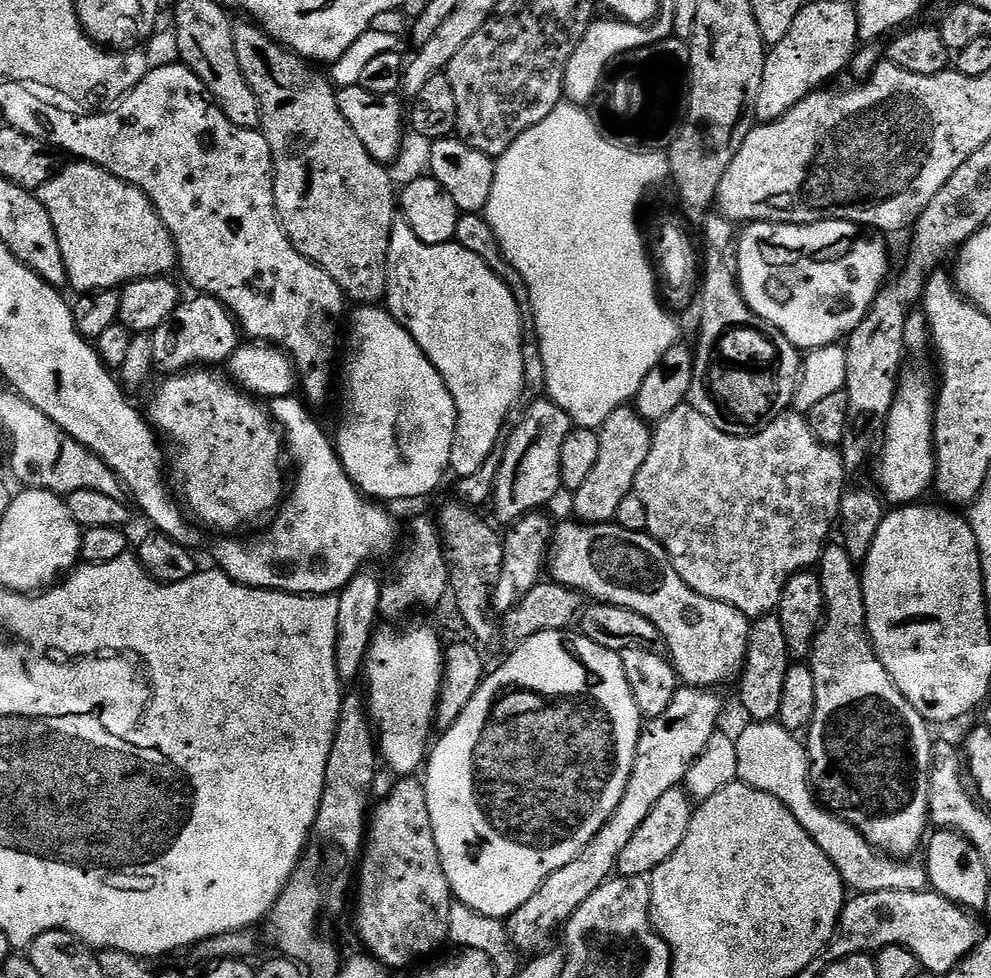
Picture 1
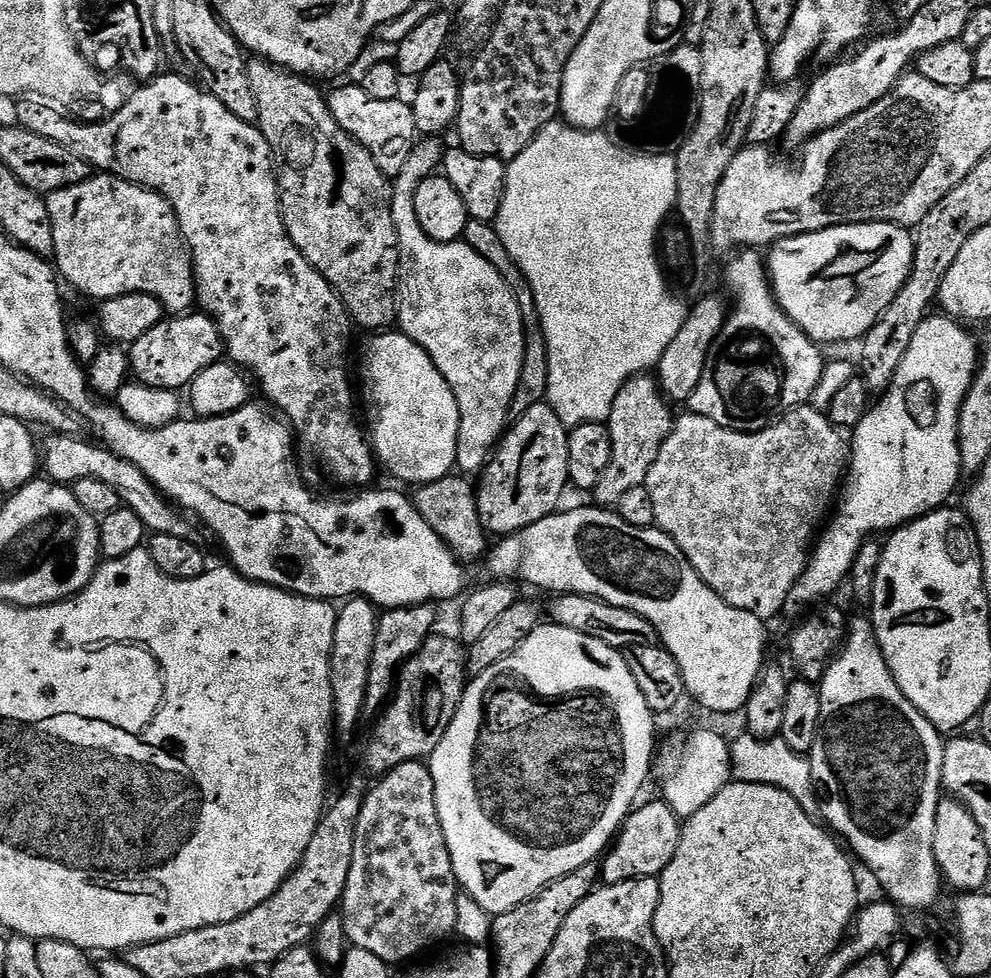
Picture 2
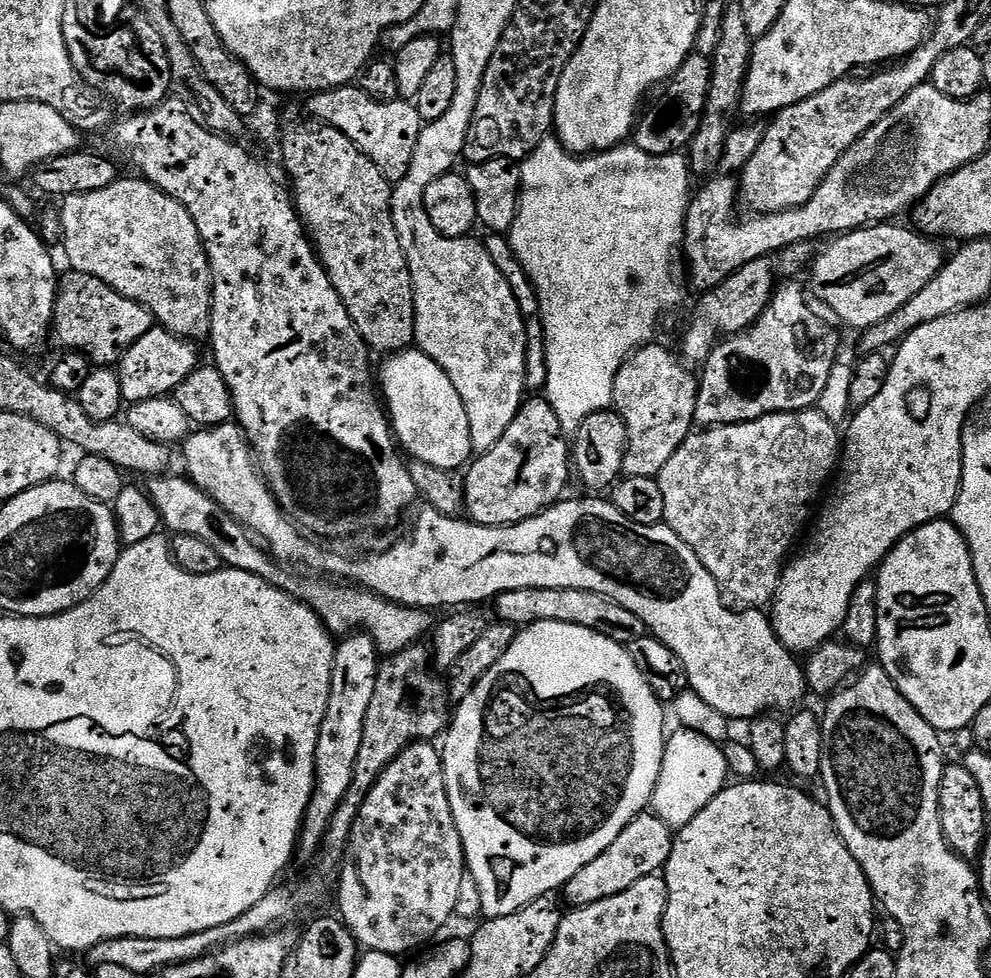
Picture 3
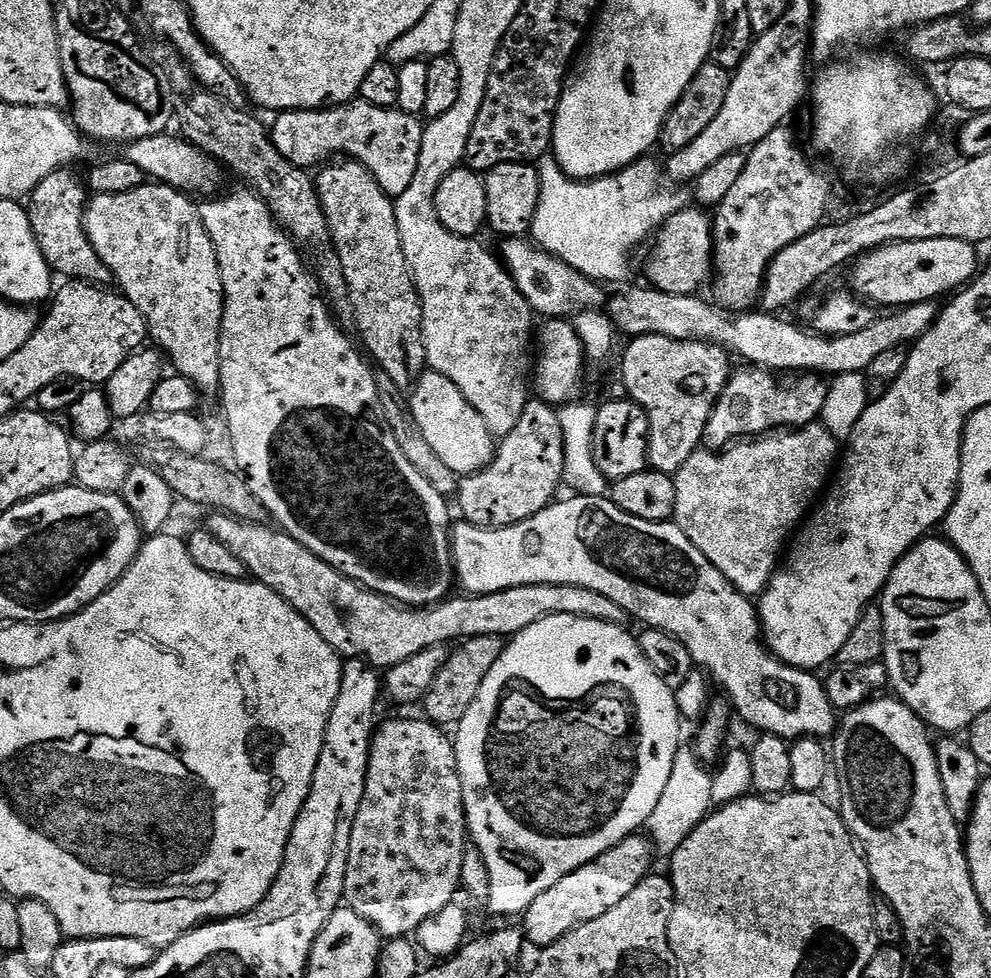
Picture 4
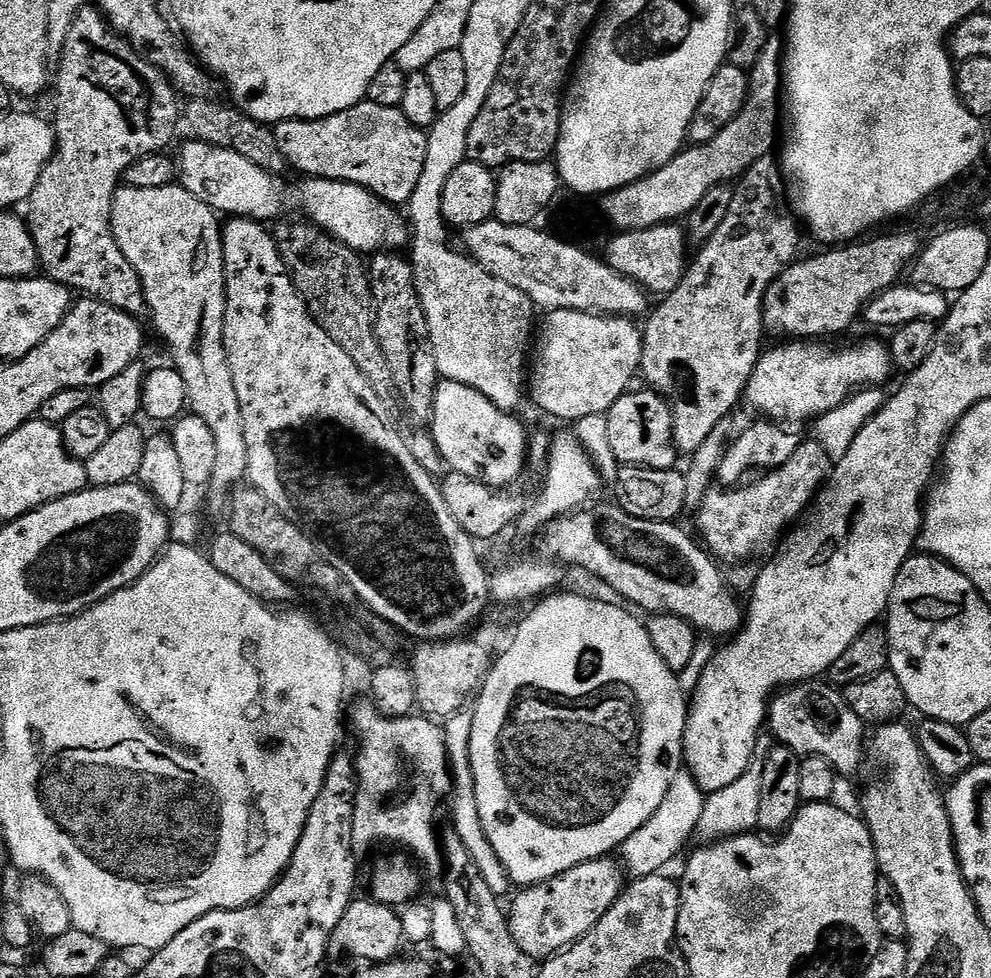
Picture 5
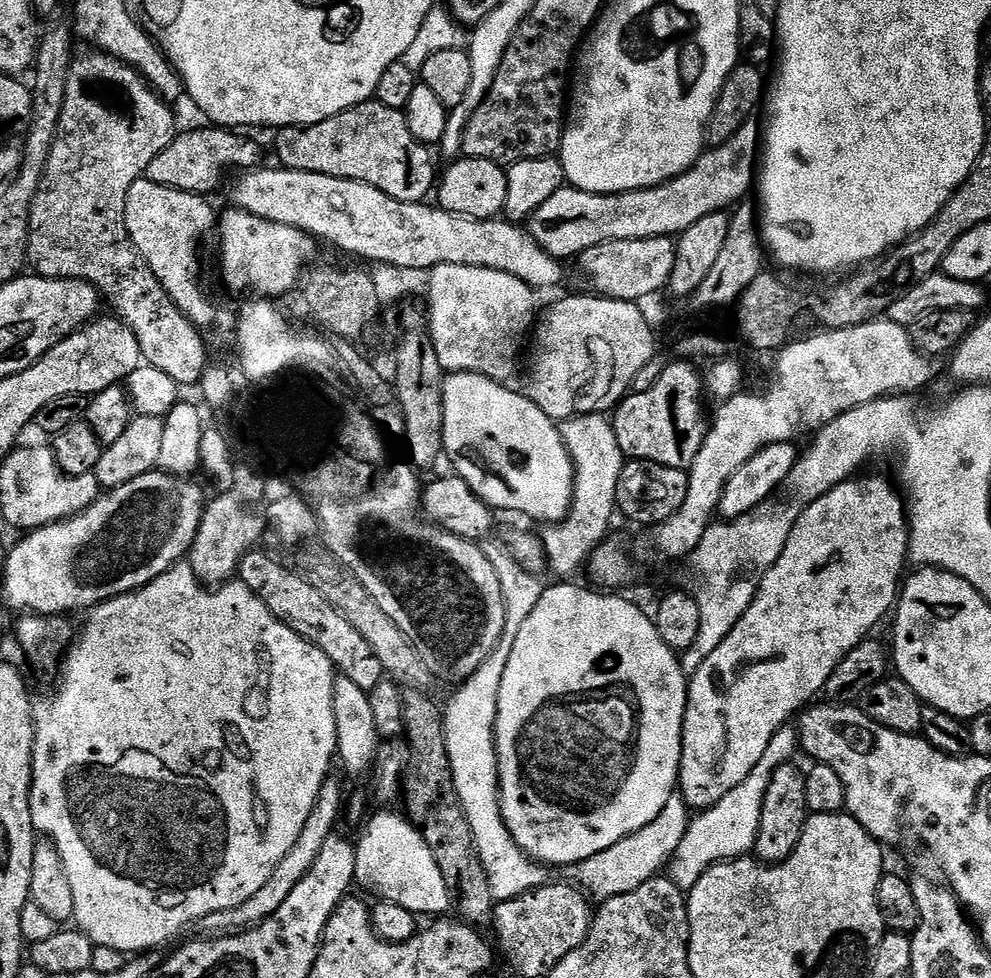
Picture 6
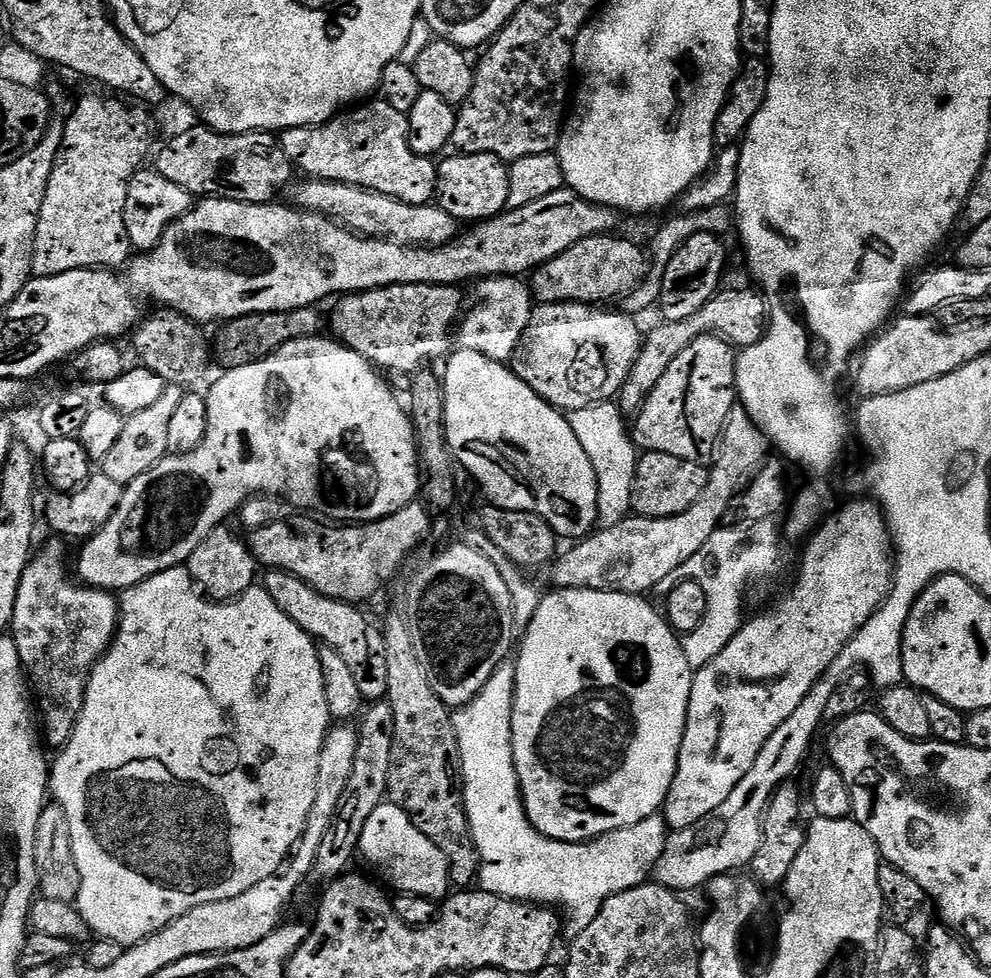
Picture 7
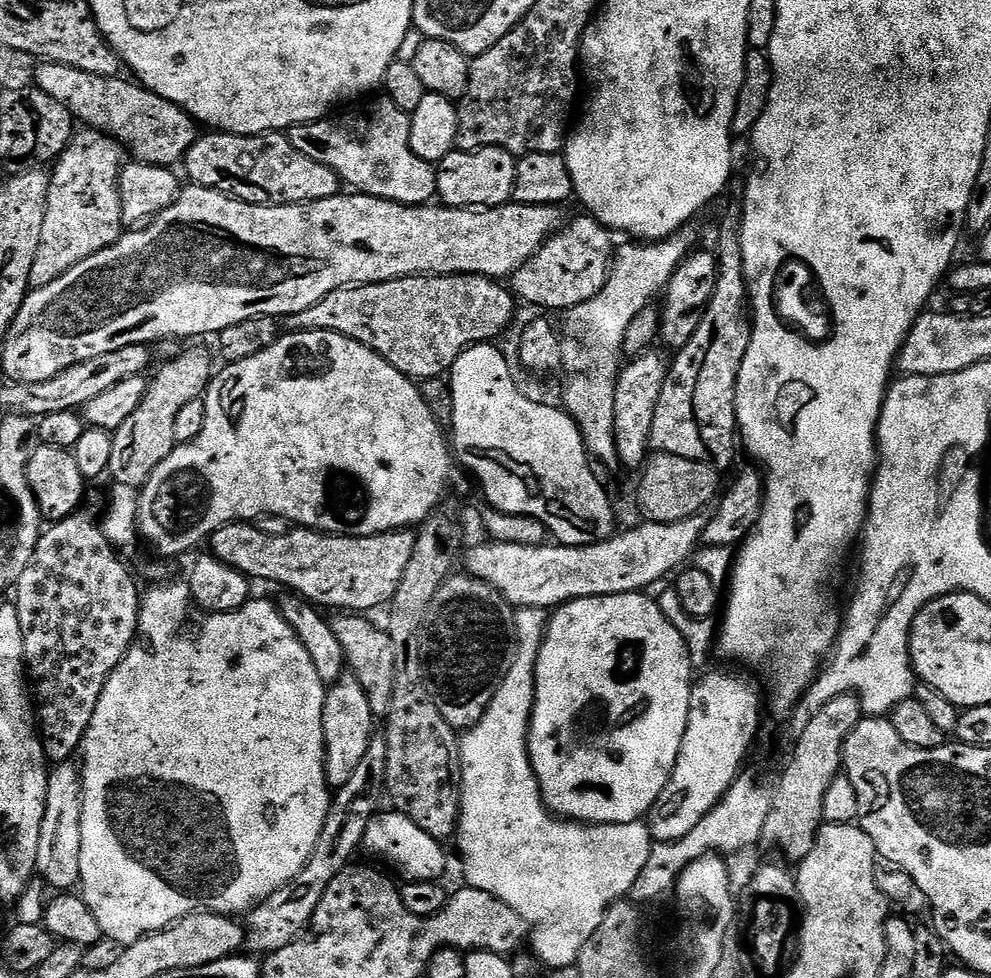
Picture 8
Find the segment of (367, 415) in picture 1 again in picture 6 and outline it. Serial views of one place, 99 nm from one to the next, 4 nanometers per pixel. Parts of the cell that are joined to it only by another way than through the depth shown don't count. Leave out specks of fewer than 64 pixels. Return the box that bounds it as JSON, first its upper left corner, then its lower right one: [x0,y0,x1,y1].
[444,372,576,522]

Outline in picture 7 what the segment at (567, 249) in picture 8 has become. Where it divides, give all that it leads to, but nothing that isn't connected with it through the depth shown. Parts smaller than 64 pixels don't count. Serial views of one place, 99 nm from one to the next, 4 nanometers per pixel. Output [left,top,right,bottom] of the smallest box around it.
[530,234,650,306]

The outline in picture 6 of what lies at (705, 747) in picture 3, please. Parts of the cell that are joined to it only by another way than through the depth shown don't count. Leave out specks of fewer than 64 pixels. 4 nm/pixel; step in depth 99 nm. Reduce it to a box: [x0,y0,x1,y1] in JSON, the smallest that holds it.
[571,796,690,902]

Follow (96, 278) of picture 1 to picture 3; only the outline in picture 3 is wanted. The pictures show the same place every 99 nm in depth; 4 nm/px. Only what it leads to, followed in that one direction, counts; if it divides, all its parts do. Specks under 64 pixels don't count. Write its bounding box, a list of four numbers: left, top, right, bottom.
[59,178,212,341]

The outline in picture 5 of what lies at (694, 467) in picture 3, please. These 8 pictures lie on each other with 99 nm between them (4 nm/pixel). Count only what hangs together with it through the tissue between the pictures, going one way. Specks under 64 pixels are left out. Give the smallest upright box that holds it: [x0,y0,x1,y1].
[696,438,834,562]

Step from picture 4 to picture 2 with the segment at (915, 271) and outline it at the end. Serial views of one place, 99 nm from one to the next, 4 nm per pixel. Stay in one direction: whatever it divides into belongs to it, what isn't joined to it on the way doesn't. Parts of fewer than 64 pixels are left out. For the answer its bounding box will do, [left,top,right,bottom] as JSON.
[766,222,914,344]

